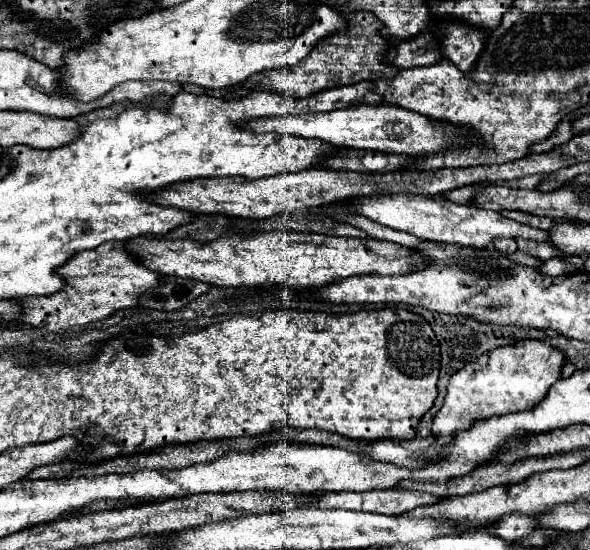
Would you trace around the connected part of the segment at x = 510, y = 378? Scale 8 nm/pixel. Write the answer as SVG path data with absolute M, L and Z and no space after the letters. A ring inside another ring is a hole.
M535 339L517 341L513 345L497 347L493 351L483 353L479 359L467 363L463 369L451 375L443 407L433 419L433 434L437 437L453 435L457 431L471 427L471 415L473 423L477 421L477 401L479 401L479 419L489 419L495 415L535 407L535 403L539 403L539 399L547 395L549 387L561 377L563 363L565 363L563 351L551 347L545 341Z

